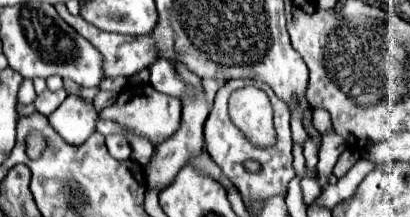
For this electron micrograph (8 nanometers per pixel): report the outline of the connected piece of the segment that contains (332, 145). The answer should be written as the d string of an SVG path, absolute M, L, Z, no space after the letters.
M332 130L330 134L322 136L322 148L320 148L320 162L318 162L318 184L320 188L328 186L328 178L332 174L332 168L336 164L336 158L342 154L346 148L346 142Z

